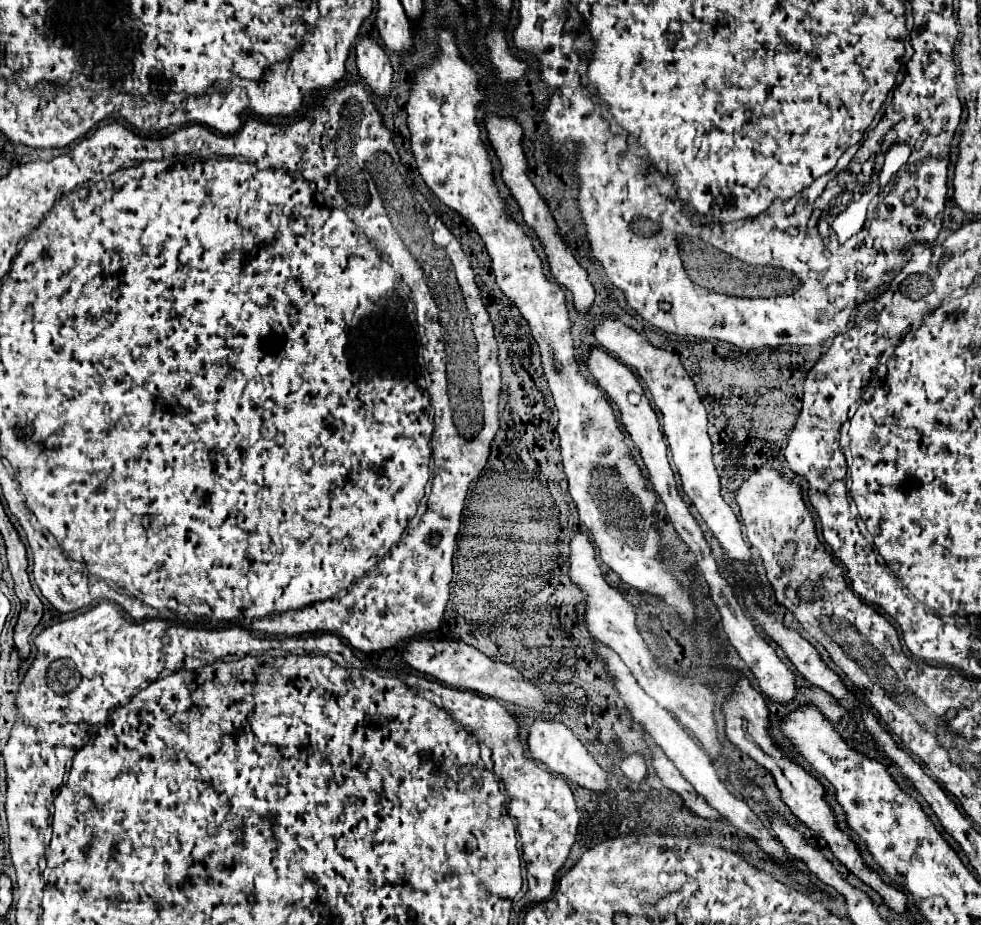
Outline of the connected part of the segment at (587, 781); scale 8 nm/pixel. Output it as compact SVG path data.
M535 720L529 730L529 750L535 760L543 762L551 772L561 774L569 778L571 782L593 790L593 792L605 792L609 788L609 778L607 770L603 770L593 756L587 752L583 742L561 722L551 722L551 720Z

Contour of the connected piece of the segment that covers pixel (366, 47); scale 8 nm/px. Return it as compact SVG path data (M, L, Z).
M367 34L357 42L355 50L357 50L357 68L363 82L367 82L377 96L381 98L389 96L393 68L385 48L379 46L371 34Z

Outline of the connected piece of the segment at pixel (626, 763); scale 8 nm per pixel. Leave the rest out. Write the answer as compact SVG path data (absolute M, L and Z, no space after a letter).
M633 752L633 754L623 756L621 762L619 762L619 768L635 784L643 784L649 776L647 766L645 766L645 758L643 758L641 752Z

